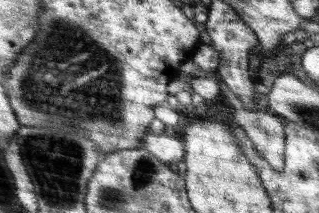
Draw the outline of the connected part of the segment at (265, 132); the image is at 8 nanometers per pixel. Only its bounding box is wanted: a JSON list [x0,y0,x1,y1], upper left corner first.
[217,79,287,171]

